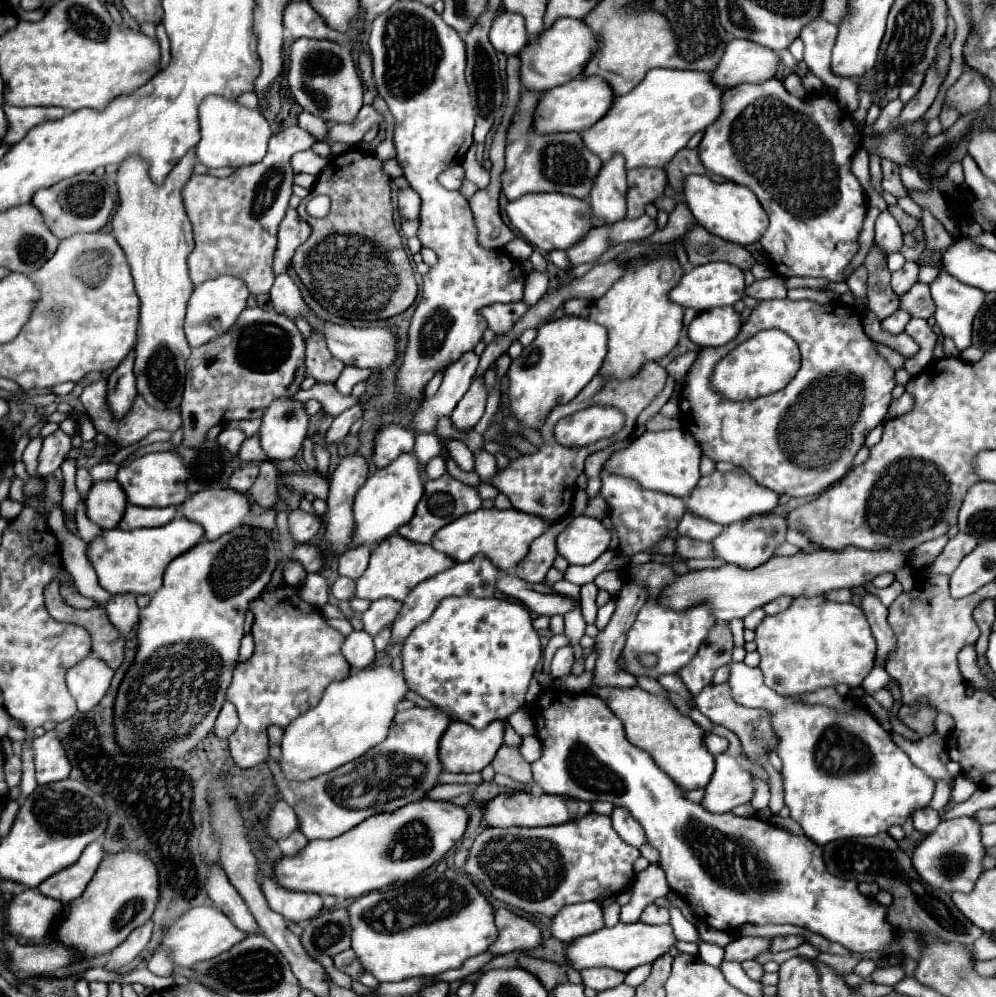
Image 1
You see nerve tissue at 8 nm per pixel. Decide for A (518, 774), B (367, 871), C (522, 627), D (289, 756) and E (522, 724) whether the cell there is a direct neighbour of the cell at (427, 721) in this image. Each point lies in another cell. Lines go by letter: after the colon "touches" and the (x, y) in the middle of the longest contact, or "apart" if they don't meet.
A: apart
B: touches (363, 820)
C: touches (443, 711)
D: touches (347, 762)
E: apart

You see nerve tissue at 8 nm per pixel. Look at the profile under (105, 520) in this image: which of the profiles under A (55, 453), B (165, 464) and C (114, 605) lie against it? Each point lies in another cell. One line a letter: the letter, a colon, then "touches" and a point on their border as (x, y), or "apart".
A: apart
B: touches (122, 490)
C: apart

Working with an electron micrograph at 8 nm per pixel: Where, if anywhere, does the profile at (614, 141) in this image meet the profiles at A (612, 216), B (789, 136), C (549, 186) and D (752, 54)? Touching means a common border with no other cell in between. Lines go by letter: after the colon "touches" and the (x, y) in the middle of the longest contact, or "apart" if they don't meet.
A: touches (623, 159)
B: touches (719, 114)
C: touches (588, 148)
D: touches (716, 83)

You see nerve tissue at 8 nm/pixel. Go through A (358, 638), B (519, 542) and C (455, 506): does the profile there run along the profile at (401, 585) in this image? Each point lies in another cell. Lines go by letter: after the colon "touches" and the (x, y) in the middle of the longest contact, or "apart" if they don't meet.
A: apart
B: touches (443, 552)
C: touches (412, 540)

